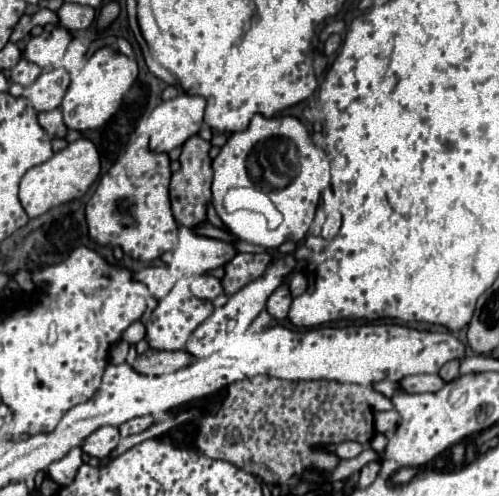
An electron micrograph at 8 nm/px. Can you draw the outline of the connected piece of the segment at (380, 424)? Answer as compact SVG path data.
M380 411L380 413L376 413L374 425L376 425L378 433L386 433L388 429L394 429L398 425L398 413L396 411Z

